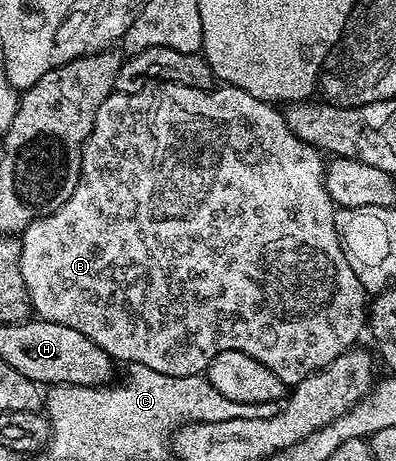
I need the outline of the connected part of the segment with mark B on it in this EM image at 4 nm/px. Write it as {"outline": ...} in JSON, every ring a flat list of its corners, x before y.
{"outline":[[159,83,155,85,144,85,140,92,133,95,110,94,106,101,96,110,94,125,90,137,84,142,84,152,82,153,82,169,78,177,78,185,74,185,74,193,62,209,50,213,44,219,35,219,30,226,19,236,22,245,22,281,26,281,28,296,32,302,32,310,41,319,49,319,58,325,70,325,70,329,78,329,94,345,98,345,105,353,121,364,127,365,137,363,146,365,146,369,154,369,154,373,166,373,170,377,186,377,187,375,199,375,207,372,208,364,218,353,227,351,237,351,246,353,254,357,254,361,260,361,275,373,285,385,295,385,301,383,306,375,312,375,316,371,323,371,326,365,330,365,344,351,351,351,357,346,356,338,360,335,360,330,366,327,366,292,364,286,354,277,354,269,350,269,350,261,346,261,344,250,340,244,340,238,334,225,334,217,337,208,332,202,330,193,324,184,324,169,326,166,321,152,312,147,306,141,302,141,290,129,290,125,284,120,283,114,273,104,264,103,258,97,246,93,237,87,227,85,217,86,215,89,204,90,202,88,190,88,186,85]]}

